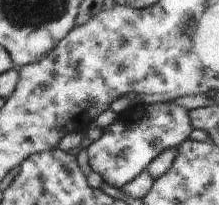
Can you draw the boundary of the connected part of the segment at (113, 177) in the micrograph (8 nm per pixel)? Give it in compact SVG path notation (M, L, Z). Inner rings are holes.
M153 99L125 111L115 123L102 129L101 137L87 147L89 166L101 175L105 184L122 189L136 179L141 171L145 171L163 151L184 143L192 130L187 109Z

